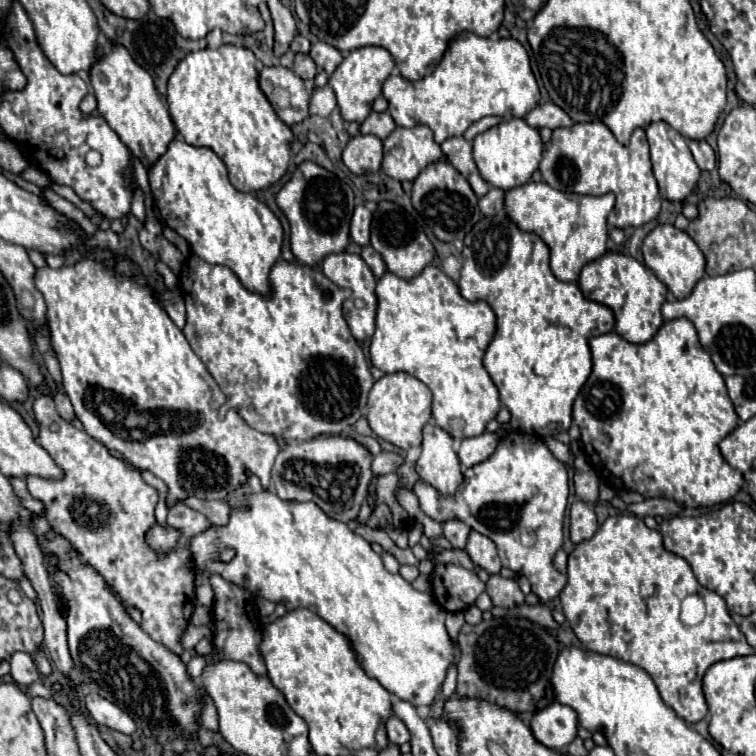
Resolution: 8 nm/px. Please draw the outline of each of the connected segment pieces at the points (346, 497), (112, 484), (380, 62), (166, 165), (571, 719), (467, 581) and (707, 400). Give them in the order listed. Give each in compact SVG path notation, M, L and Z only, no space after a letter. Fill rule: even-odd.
M318 436L308 442L290 442L276 456L272 468L272 486L282 500L316 502L328 516L350 522L358 516L360 504L366 500L372 478L372 454L354 438Z
M50 396L34 400L38 420L36 442L62 468L62 480L44 480L40 476L26 476L28 492L44 504L44 516L52 528L68 538L88 564L92 564L106 582L116 590L122 602L142 612L142 628L156 642L162 642L172 652L182 654L182 634L194 610L194 560L188 552L188 540L210 526L204 514L176 504L170 508L168 526L182 530L176 552L162 560L146 546L144 534L154 524L154 508L158 492L148 486L138 470L126 468L124 462L110 456L110 452L84 430L66 422L54 406ZM118 502L118 504L116 504Z
M364 46L364 48L352 50L342 60L342 64L330 76L330 86L336 92L338 106L340 106L342 118L346 122L364 122L366 120L366 116L372 112L370 104L380 96L382 84L390 76L392 68L394 68L392 54L386 48L380 48L380 46Z
M180 134L168 144L168 150L164 156L160 156L150 168L148 168L148 182L154 196L154 202L162 214L162 220L166 226L176 230L182 238L188 240L194 254L198 254L202 260L210 264L222 264L232 268L244 288L252 292L270 292L268 288L268 268L280 258L282 248L282 224L280 220L270 212L270 208L260 202L252 194L238 192L230 180L224 162L206 146L192 146L186 144Z
M552 702L548 708L536 712L530 724L534 736L548 748L560 750L568 746L578 732L578 716L570 706Z
M436 564L432 590L444 610L462 612L484 592L484 582L472 570L458 564Z
M678 318L672 320L668 324L664 324L658 334L646 342L646 344L632 344L628 340L624 340L620 334L616 332L608 332L602 336L596 336L590 340L590 350L592 350L592 374L586 380L586 384L582 386L580 394L574 400L572 406L572 420L578 424L580 428L580 440L584 444L584 452L586 456L592 460L592 464L600 470L604 482L608 482L612 488L616 490L632 490L642 494L644 498L670 498L678 504L682 504L684 508L700 508L700 506L716 506L722 502L728 502L732 496L736 496L736 492L740 490L740 486L744 484L744 476L740 470L732 468L720 454L718 450L718 442L728 436L738 424L740 418L736 416L734 404L728 398L728 390L724 384L724 376L720 376L720 372L716 372L716 366L712 364L712 358L708 356L708 352L704 352L704 348L698 342L696 336L696 328L690 320L686 318Z

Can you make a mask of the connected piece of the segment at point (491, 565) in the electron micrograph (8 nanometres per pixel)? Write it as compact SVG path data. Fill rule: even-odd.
M470 532L470 538L468 538L468 544L466 544L466 552L470 556L470 560L474 562L474 566L480 566L484 568L488 574L498 574L502 564L500 564L500 558L498 558L498 552L496 552L496 544L484 536L484 534L478 534L478 532Z

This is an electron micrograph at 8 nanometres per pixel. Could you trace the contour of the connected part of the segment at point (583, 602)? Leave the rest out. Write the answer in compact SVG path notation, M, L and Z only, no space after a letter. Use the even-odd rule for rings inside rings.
M608 516L590 540L582 540L570 552L566 578L566 586L560 592L560 604L578 640L596 654L606 654L646 670L654 680L662 700L688 724L694 724L708 714L708 704L702 692L704 672L714 662L754 652L740 628L730 618L726 602L716 592L700 586L690 564L682 556L668 552L664 548L662 534L658 530L650 530L638 516ZM688 594L698 594L706 604L706 618L698 626L686 626L680 622L680 602Z

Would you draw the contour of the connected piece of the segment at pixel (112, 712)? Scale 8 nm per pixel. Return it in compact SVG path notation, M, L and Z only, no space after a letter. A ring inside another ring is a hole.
M88 694L84 698L84 708L94 718L96 724L104 724L104 726L108 726L112 730L118 730L122 734L128 734L128 736L136 732L136 726L132 722L132 718L126 712L122 712L116 704L108 702L102 696Z

